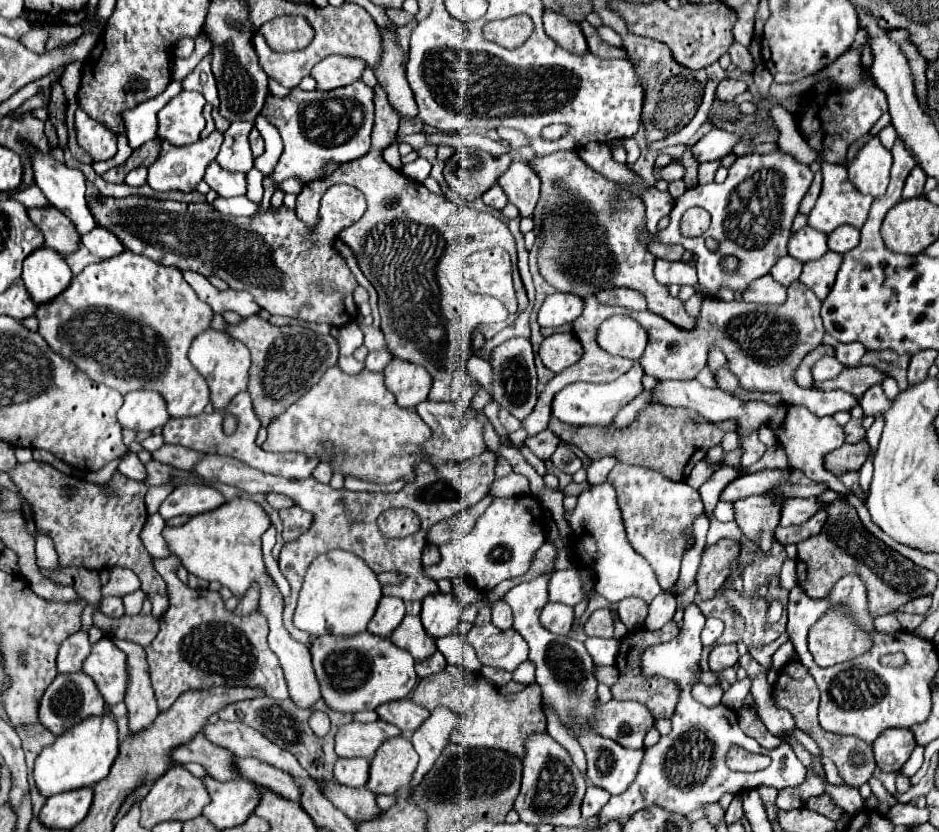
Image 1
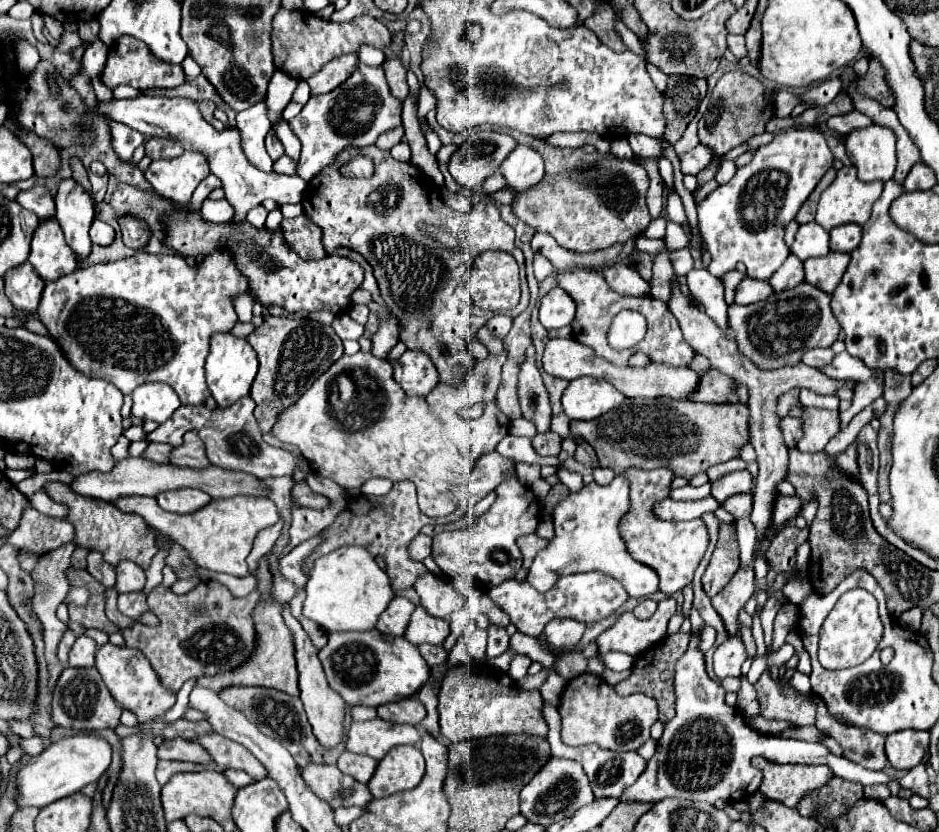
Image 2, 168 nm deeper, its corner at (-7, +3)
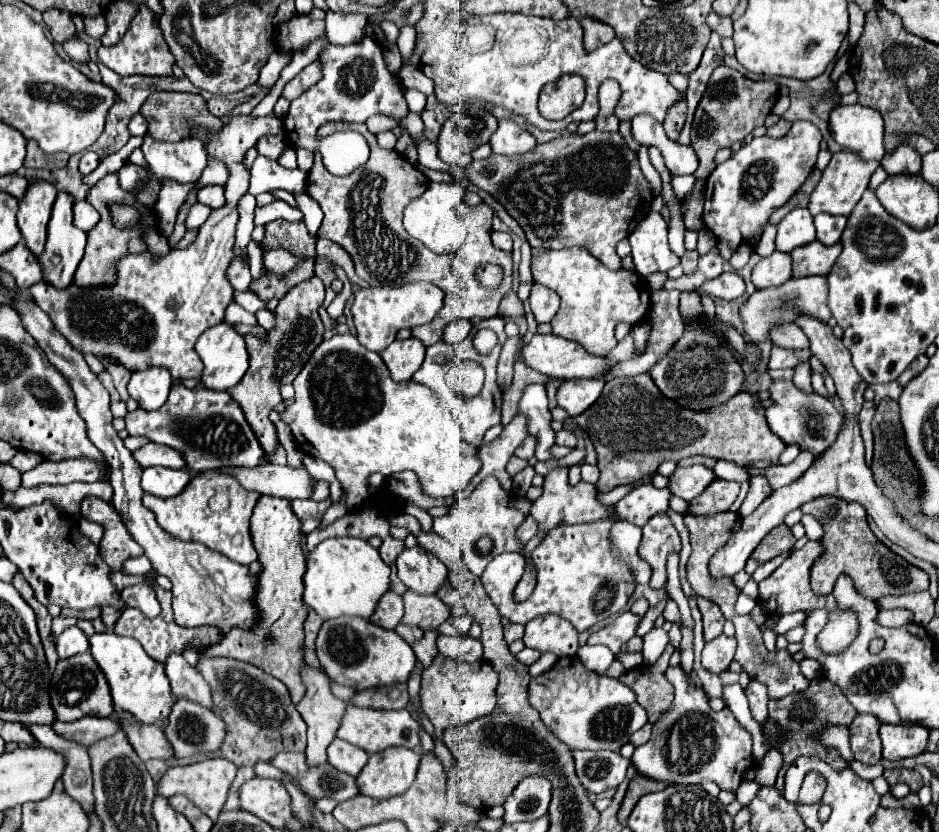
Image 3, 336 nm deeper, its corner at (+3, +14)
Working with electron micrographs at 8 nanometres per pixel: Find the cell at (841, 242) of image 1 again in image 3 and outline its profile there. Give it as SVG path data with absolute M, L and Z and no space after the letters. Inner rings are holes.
M821 214L815 216L815 228L817 228L817 240L825 246L833 246L839 242L843 230L847 226L847 218L845 216L829 216L829 214Z

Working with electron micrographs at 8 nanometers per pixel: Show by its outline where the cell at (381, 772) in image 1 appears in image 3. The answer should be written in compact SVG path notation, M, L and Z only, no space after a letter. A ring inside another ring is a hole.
M385 748L371 754L357 776L357 786L371 798L389 798L405 792L417 772L419 756L411 748Z

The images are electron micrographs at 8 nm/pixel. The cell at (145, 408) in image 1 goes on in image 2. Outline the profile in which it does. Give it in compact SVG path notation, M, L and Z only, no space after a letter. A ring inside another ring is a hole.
M143 383L133 391L133 415L139 419L163 423L179 405L179 397L167 383Z

